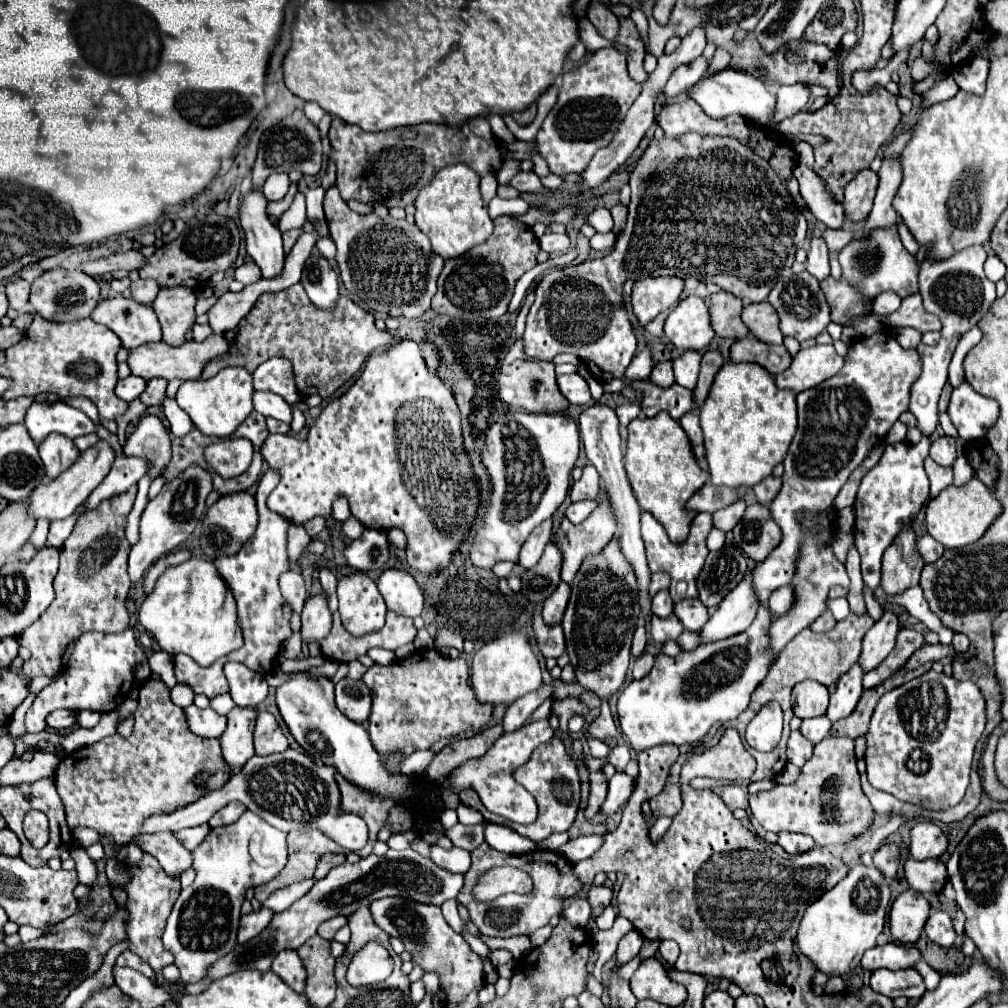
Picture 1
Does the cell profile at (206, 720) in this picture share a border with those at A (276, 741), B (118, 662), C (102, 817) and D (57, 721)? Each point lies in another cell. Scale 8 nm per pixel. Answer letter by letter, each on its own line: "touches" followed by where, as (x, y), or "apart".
A: apart
B: apart
C: touches (195, 732)
D: apart

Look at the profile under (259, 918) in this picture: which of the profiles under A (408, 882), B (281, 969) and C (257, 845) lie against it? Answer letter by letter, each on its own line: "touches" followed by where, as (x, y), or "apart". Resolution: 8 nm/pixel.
A: touches (258, 933)
B: apart
C: touches (237, 929)

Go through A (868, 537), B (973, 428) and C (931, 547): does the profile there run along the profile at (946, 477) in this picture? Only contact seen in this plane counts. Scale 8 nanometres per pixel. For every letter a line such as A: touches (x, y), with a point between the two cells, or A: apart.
A: touches (927, 475)
B: apart
C: apart

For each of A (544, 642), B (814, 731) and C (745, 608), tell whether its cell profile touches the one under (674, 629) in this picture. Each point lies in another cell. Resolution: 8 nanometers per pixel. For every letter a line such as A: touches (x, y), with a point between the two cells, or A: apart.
A: apart
B: apart
C: apart

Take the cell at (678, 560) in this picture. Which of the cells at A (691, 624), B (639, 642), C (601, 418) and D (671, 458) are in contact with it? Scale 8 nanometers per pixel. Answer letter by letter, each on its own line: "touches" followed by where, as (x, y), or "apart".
A: touches (686, 598)
B: apart
C: touches (643, 544)
D: touches (666, 531)

